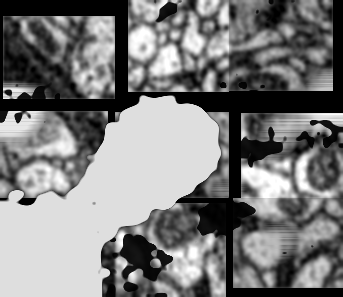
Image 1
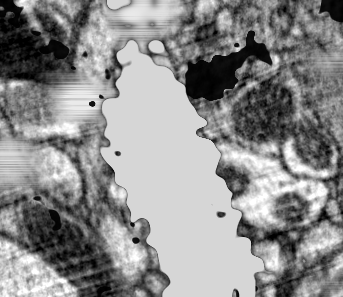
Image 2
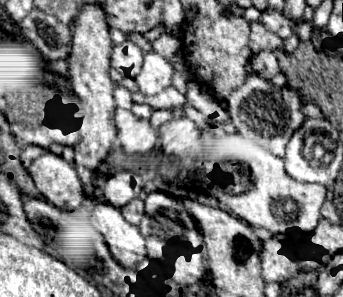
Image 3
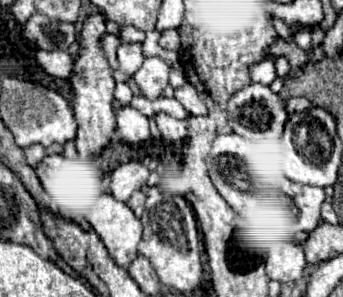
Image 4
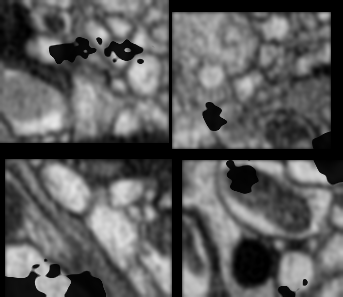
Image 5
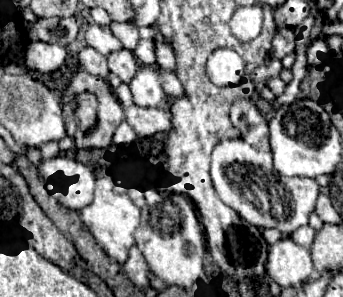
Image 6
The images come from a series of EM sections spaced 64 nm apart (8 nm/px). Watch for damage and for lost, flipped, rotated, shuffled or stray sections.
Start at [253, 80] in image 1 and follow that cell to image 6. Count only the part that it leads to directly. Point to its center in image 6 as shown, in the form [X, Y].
[254, 125]

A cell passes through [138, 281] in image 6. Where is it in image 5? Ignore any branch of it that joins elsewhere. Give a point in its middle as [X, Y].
[140, 284]

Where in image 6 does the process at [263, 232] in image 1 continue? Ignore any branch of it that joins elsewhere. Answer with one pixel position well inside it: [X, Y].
[290, 266]

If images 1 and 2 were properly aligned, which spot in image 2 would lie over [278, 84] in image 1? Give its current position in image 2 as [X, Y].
[286, 96]

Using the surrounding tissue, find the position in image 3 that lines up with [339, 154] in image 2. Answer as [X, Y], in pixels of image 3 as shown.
[342, 159]

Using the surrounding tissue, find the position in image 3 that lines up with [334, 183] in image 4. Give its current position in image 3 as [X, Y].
[336, 179]

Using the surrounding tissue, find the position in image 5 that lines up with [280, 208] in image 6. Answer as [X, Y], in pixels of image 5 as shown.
[292, 217]

